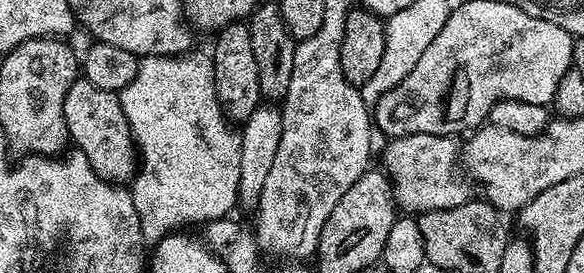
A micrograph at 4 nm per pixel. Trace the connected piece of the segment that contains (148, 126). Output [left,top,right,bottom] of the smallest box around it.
[117,49,240,245]

